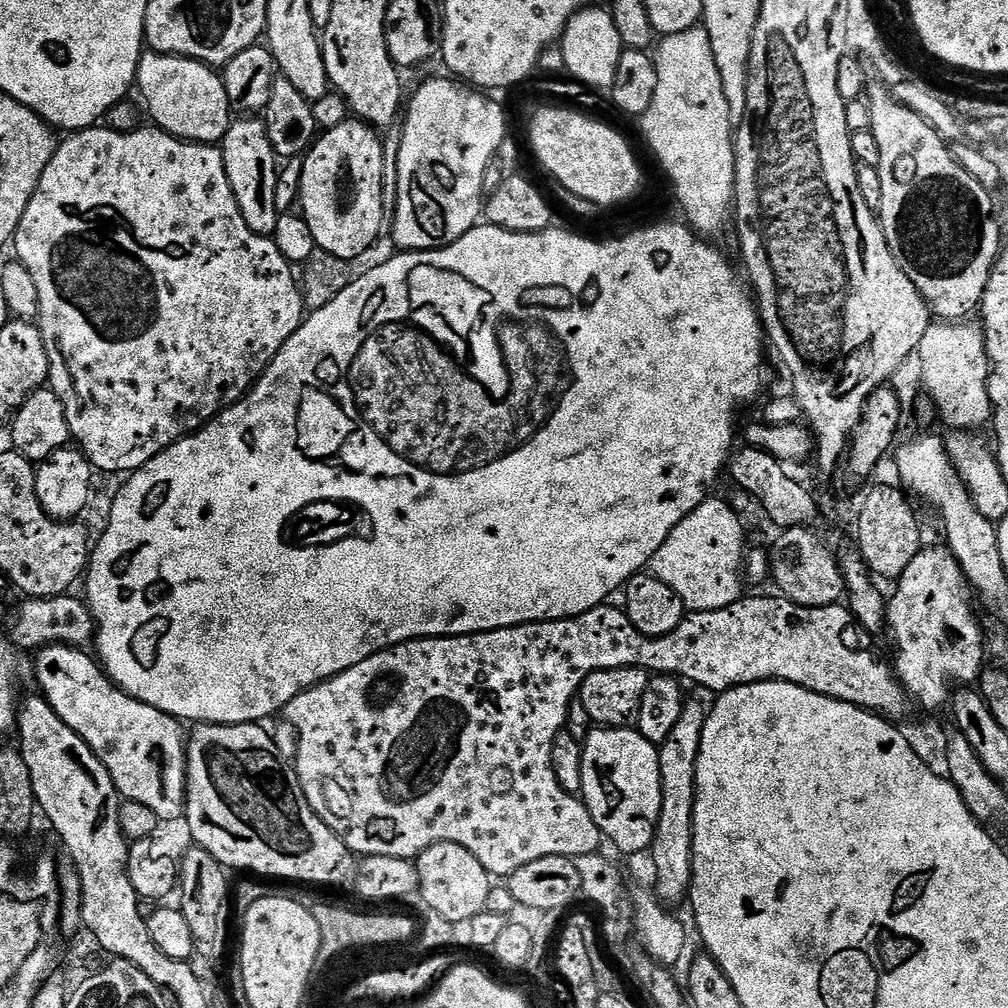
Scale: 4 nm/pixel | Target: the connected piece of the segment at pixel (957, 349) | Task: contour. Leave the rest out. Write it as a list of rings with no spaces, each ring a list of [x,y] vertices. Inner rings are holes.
[[[933,322],[929,324],[926,334],[922,334],[922,342],[918,349],[918,360],[920,356],[920,380],[924,383],[927,399],[931,400],[935,411],[938,413],[938,420],[945,424],[948,430],[963,429],[963,430],[977,430],[984,423],[993,419],[994,413],[992,411],[992,403],[990,402],[990,390],[988,389],[988,374],[990,365],[988,363],[988,351],[986,350],[986,342],[984,341],[983,327],[972,325],[972,322]]]

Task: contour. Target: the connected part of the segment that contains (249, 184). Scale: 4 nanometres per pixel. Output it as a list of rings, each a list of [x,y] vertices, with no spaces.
[[[233,119],[219,150],[226,166],[226,178],[230,178],[230,190],[234,190],[234,198],[238,202],[238,210],[242,210],[242,218],[246,218],[246,226],[250,226],[254,234],[273,237],[282,213],[282,207],[276,201],[280,196],[281,161],[274,146],[270,146],[263,119]]]

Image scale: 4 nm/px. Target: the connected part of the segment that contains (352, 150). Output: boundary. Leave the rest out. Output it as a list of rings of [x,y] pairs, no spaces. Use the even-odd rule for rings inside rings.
[[[355,118],[343,120],[338,126],[327,129],[308,149],[302,160],[304,169],[300,172],[299,211],[310,226],[317,248],[329,251],[338,258],[356,262],[363,252],[371,250],[372,243],[380,236],[380,231],[383,228],[385,231],[386,217],[382,202],[383,153],[384,142],[377,129]]]

